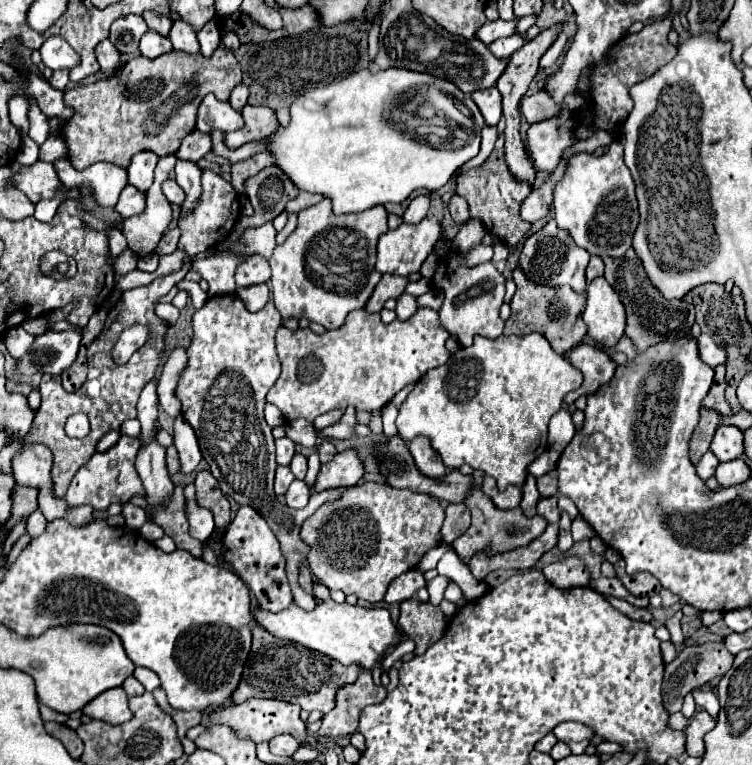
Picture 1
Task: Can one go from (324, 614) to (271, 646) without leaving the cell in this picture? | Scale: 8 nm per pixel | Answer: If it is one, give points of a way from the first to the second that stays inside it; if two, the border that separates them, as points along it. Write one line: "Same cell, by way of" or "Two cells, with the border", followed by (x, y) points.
Two cells, with the border (258, 625), (263, 626), (270, 634), (278, 638), (302, 644), (302, 646), (310, 650), (321, 652), (323, 655), (337, 660), (340, 664), (346, 665)

